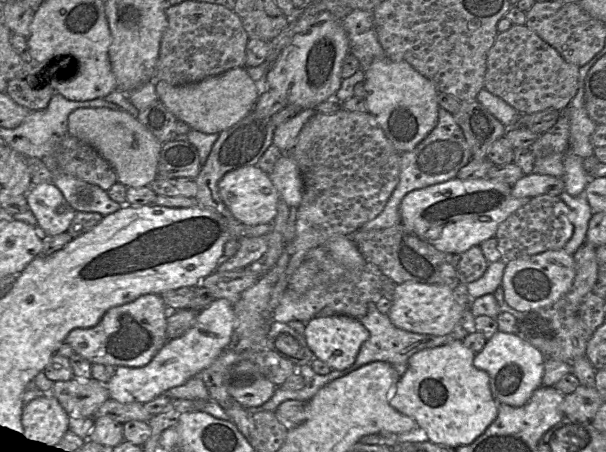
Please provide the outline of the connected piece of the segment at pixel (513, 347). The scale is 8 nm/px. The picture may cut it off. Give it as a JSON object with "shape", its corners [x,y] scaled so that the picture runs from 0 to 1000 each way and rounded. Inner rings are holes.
{"shape":[[[820,732],[802,754],[797,772],[785,781],[782,810],[807,830],[814,878],[823,894],[861,898],[880,867],[894,852],[899,790],[860,739]]]}

